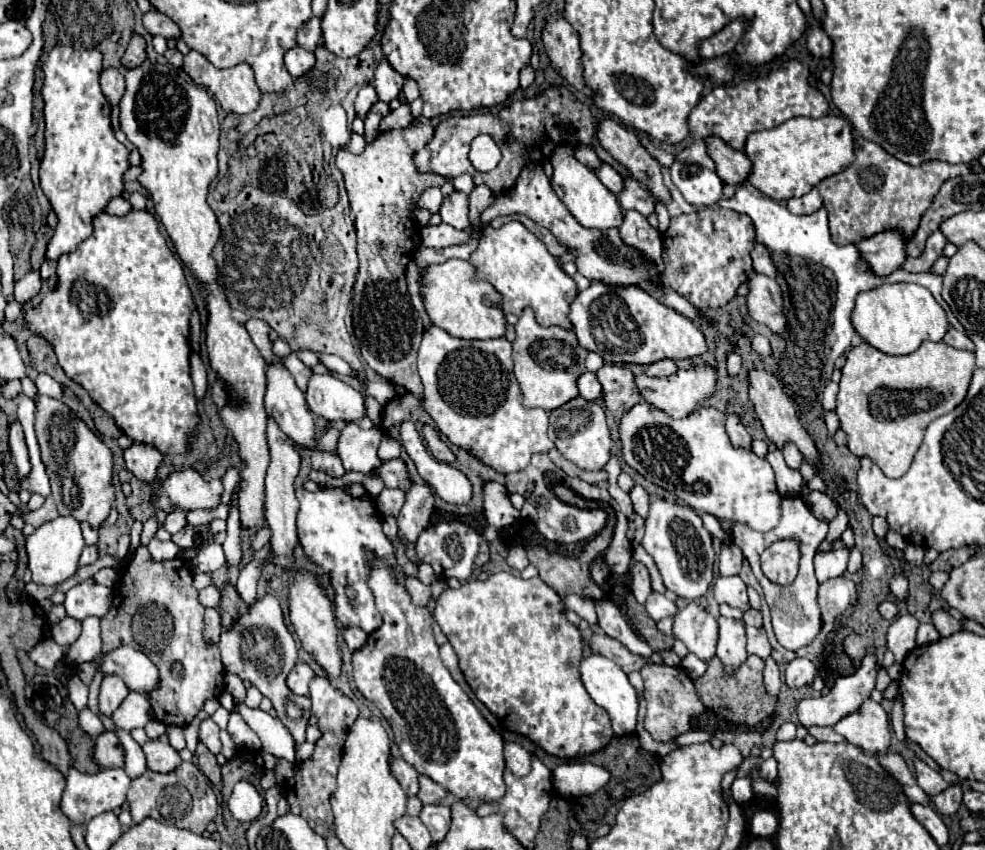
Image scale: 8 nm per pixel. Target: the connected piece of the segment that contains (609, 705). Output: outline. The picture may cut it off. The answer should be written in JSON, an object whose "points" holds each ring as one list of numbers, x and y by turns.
{"points":[[587,655,587,657,583,657,581,663,579,663,579,673,581,673,581,681,583,681,587,693,591,695,591,699,609,713,615,735,633,733,639,703,637,703,637,693,635,693,633,685,629,683,627,675,611,659,603,657,603,655]]}

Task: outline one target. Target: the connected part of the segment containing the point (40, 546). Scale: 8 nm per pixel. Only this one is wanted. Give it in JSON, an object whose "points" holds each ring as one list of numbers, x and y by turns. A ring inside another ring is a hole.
{"points":[[57,517,27,535,25,547,29,555,29,569,33,573,33,581,39,585,57,585,77,573,77,559,81,555,81,549,85,547,85,541,79,523,73,517]]}

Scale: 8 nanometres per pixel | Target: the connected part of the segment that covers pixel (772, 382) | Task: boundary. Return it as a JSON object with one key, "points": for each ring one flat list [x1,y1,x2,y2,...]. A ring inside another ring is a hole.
{"points":[[751,369,751,371,749,371,749,401,753,403,755,413,757,413,757,417,761,419,767,437,769,437,779,449,783,447,785,441,793,441,793,443,799,447,799,451,803,453,803,457,807,457,809,463,815,467,815,459,817,459,815,443,813,443,813,439,809,437,809,433,803,429,803,425,799,423,799,417,797,417,797,411,795,411,795,407,793,407,793,401,785,395,783,385,775,379,775,375,771,375,771,373,765,371,765,369]]}

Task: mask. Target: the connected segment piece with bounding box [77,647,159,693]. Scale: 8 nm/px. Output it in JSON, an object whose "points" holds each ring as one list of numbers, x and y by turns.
{"points":[[133,647,113,649,109,653,103,653,99,663,89,661,77,667,77,675,85,685,93,681,95,673,117,675,125,681,125,685,131,691,137,691,137,693,149,693,159,679,157,667,151,663,151,659]]}

